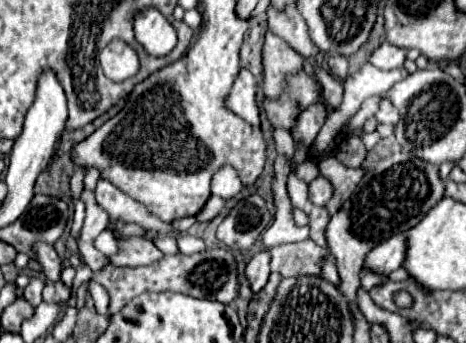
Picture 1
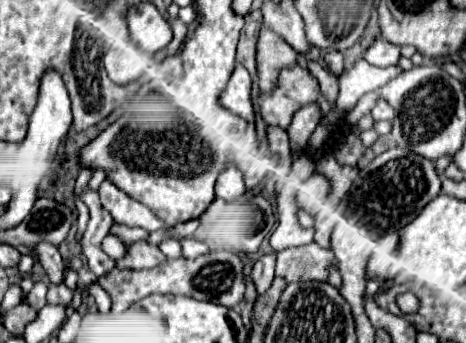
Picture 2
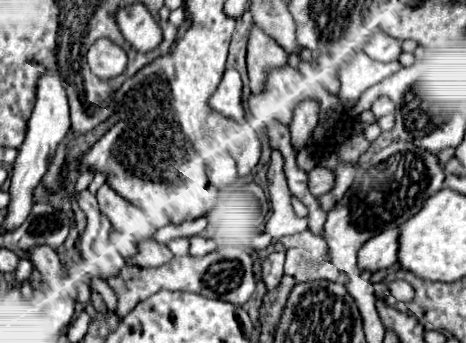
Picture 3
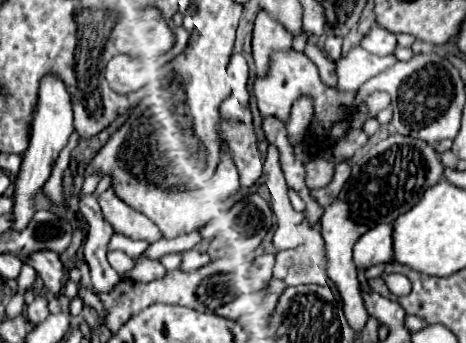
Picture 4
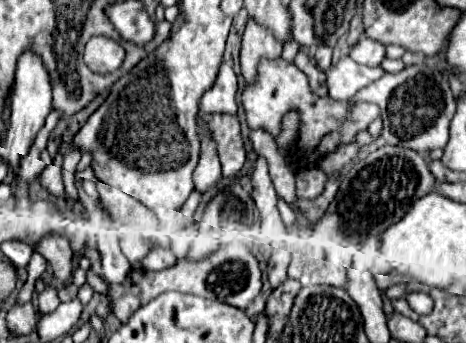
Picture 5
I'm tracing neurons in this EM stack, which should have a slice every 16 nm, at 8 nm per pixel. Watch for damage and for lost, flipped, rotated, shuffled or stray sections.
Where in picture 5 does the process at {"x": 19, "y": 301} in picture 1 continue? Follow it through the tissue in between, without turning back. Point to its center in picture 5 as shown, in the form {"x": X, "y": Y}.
{"x": 22, "y": 318}

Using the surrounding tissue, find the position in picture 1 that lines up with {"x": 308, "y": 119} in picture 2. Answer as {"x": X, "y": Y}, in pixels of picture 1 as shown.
{"x": 312, "y": 122}

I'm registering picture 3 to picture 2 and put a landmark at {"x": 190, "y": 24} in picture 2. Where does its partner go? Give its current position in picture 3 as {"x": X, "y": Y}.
{"x": 181, "y": 26}

